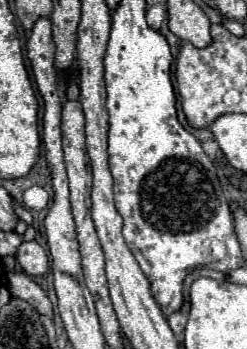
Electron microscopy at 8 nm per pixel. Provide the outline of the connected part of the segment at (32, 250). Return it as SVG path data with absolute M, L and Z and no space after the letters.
M22 242L16 260L28 276L42 276L48 270L48 256L36 242Z

